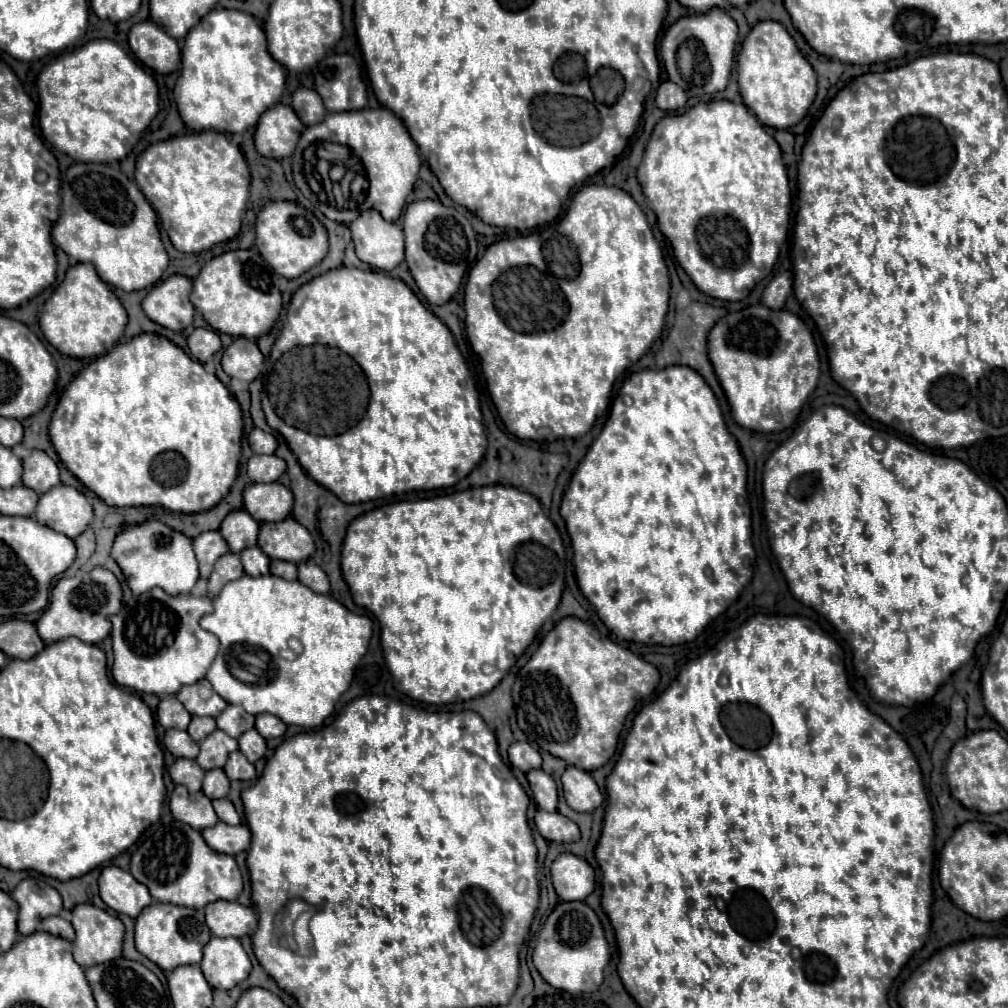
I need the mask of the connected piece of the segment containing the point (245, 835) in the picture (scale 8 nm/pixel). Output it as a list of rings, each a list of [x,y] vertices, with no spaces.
[[[219,821],[215,827],[203,829],[201,833],[203,839],[209,843],[209,847],[227,855],[237,855],[241,851],[247,851],[251,841],[251,831],[247,829],[247,825],[227,825],[223,821]]]

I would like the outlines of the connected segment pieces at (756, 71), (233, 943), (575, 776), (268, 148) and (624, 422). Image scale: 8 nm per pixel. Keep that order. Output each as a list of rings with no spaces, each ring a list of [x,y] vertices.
[[[759,21],[749,31],[737,56],[736,74],[743,103],[763,125],[775,129],[797,125],[817,93],[817,75],[813,67],[779,21]]]
[[[213,935],[205,945],[201,971],[211,987],[233,989],[249,975],[251,961],[239,939]]]
[[[567,767],[561,777],[561,785],[563,785],[563,795],[567,799],[567,805],[575,811],[591,813],[603,803],[603,795],[597,783],[593,781],[591,773],[585,769]]]
[[[279,103],[261,115],[255,131],[257,153],[271,159],[283,159],[293,155],[297,139],[305,125],[293,111],[293,107]]]
[[[671,365],[661,371],[643,369],[643,371],[632,373],[613,402],[611,415],[601,435],[589,447],[561,503],[561,515],[567,523],[567,531],[573,543],[575,575],[577,575],[583,595],[595,605],[607,629],[613,631],[619,639],[647,643],[647,645],[689,643],[697,635],[701,635],[701,631],[707,627],[709,621],[719,617],[723,611],[727,611],[735,603],[741,589],[749,583],[753,575],[755,549],[751,543],[751,509],[747,503],[745,459],[739,451],[735,437],[725,427],[721,409],[717,405],[717,399],[711,387],[691,367]]]

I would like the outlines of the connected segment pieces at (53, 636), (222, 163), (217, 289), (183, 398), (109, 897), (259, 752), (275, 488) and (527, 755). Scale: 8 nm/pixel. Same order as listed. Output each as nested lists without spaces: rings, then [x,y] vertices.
[[[95,567],[89,573],[75,577],[61,577],[51,591],[49,607],[39,617],[37,631],[41,639],[49,645],[59,639],[77,637],[85,643],[99,643],[111,631],[109,617],[121,609],[121,585],[117,577],[101,567]]]
[[[207,129],[149,145],[137,159],[135,181],[183,253],[201,253],[239,233],[249,199],[249,167],[225,133]]]
[[[237,249],[213,257],[193,279],[191,303],[207,323],[231,337],[257,339],[267,333],[281,313],[281,291],[273,285],[273,269],[255,249]]]
[[[141,333],[141,335],[133,337],[133,341],[117,345],[113,351],[97,357],[81,373],[77,373],[77,377],[67,385],[65,393],[61,395],[61,401],[57,403],[51,425],[49,425],[51,443],[55,445],[55,451],[61,457],[61,461],[65,463],[65,467],[83,485],[87,485],[91,491],[95,491],[107,505],[115,505],[115,507],[161,505],[169,511],[179,511],[179,513],[207,511],[207,509],[215,507],[229,493],[229,489],[237,477],[237,467],[239,467],[239,457],[241,457],[241,435],[243,435],[241,407],[239,407],[237,399],[229,393],[229,389],[217,379],[217,375],[207,373],[197,359],[191,359],[173,341],[169,341],[167,337],[155,335],[155,333]]]
[[[105,867],[99,875],[99,893],[101,899],[117,913],[125,913],[129,917],[137,917],[143,907],[147,907],[153,897],[149,889],[139,883],[131,873],[119,867]]]
[[[249,729],[239,737],[239,751],[251,761],[255,763],[257,759],[261,759],[265,755],[265,739],[259,735],[257,729]]]
[[[279,481],[253,483],[245,489],[243,503],[249,515],[253,515],[253,519],[259,523],[281,521],[291,515],[293,493]]]
[[[515,741],[509,747],[509,761],[517,769],[521,769],[523,773],[527,773],[531,769],[541,769],[541,755],[539,755],[539,751],[533,749],[529,743],[523,743],[523,741]]]

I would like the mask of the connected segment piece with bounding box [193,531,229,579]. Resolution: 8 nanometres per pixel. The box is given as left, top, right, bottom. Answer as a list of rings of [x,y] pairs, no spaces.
[[[205,531],[205,533],[201,533],[199,537],[193,539],[193,547],[195,547],[197,561],[199,561],[201,579],[207,579],[209,571],[213,569],[213,563],[221,555],[229,553],[229,547],[227,547],[227,543],[225,543],[225,539],[221,537],[219,531]]]

